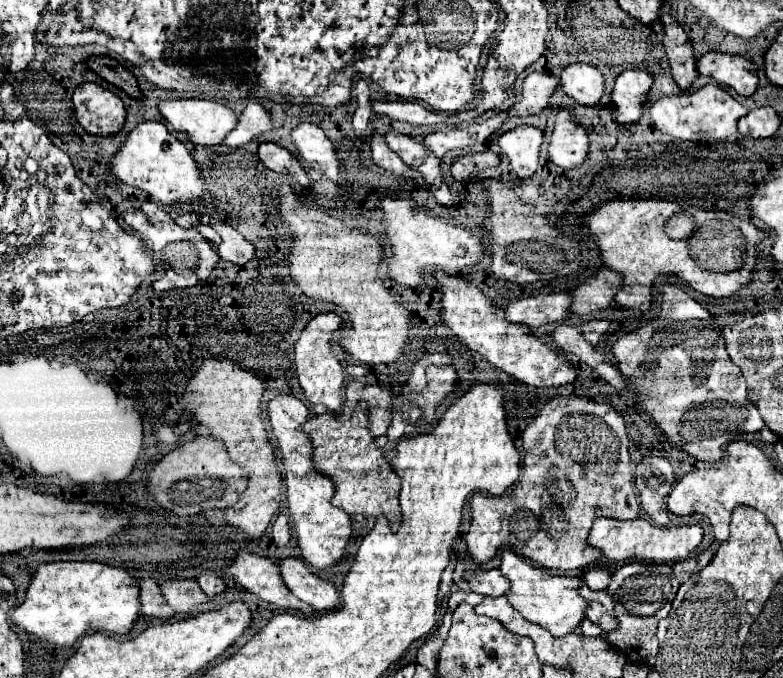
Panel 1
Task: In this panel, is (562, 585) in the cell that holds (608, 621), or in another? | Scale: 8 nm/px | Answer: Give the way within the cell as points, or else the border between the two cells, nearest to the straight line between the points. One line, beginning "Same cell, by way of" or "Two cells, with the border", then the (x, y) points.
Two cells, with the border (584, 584), (579, 587), (579, 595), (587, 602), (587, 611), (585, 613), (585, 619)

